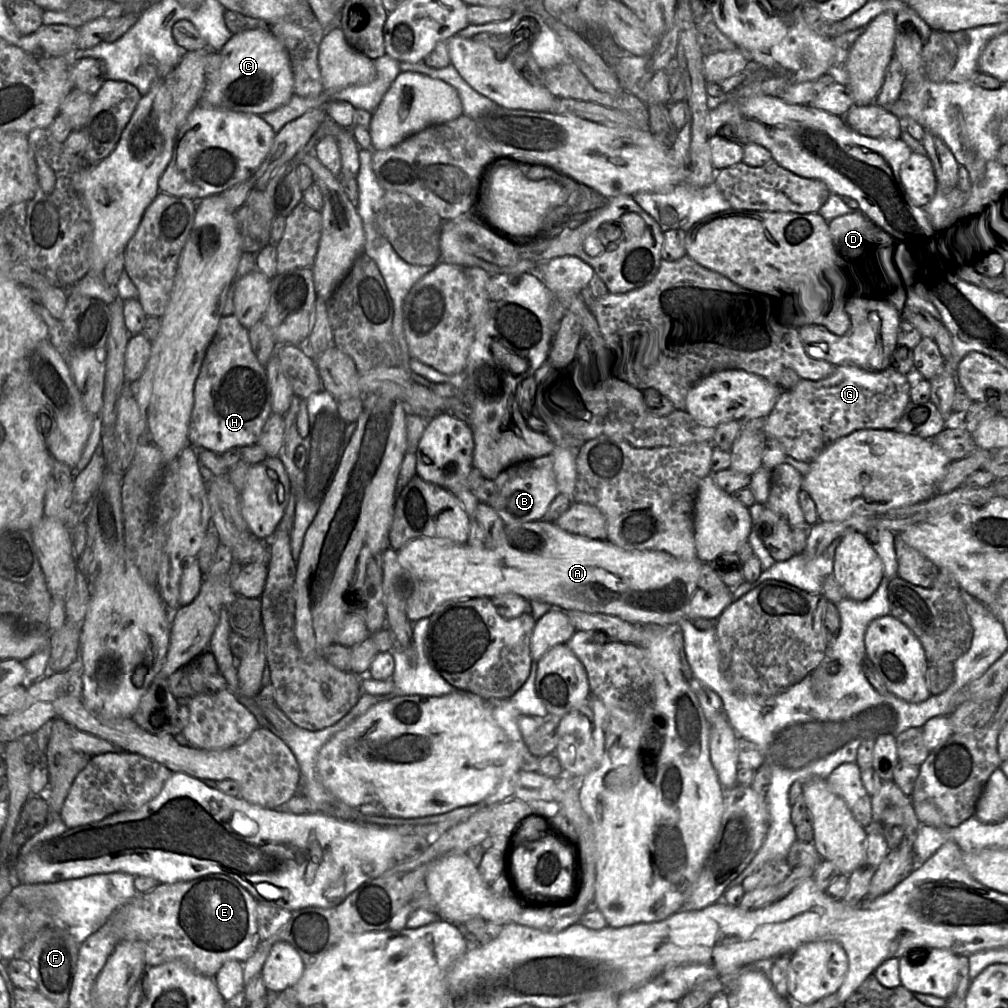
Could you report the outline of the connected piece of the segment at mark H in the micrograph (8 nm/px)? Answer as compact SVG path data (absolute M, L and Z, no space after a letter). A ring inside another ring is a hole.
M234 314L222 316L219 321L195 381L193 397L188 431L190 446L195 449L209 449L221 454L230 448L240 448L257 442L266 420L272 413L270 387L266 368L259 363L252 351L249 331Z

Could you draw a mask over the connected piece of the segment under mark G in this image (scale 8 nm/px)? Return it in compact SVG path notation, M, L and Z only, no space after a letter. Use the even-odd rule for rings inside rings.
M841 364L835 366L833 373L827 378L801 379L792 389L782 391L773 410L765 418L763 431L783 445L787 456L811 463L828 445L856 430L895 429L910 401L909 390L910 382L907 377L891 366L880 371L868 371L853 364Z

